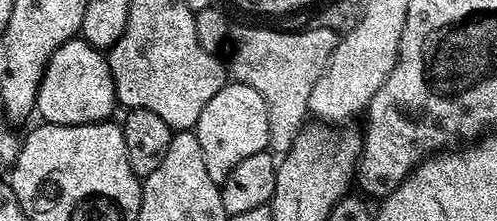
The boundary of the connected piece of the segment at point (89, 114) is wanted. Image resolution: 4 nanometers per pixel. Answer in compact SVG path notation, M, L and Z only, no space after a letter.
M81 37L71 38L48 60L44 76L38 85L38 101L36 114L43 123L51 122L57 126L79 126L80 124L92 124L93 122L105 122L116 110L114 97L114 81L110 75L110 64L107 55L99 47L90 46Z

